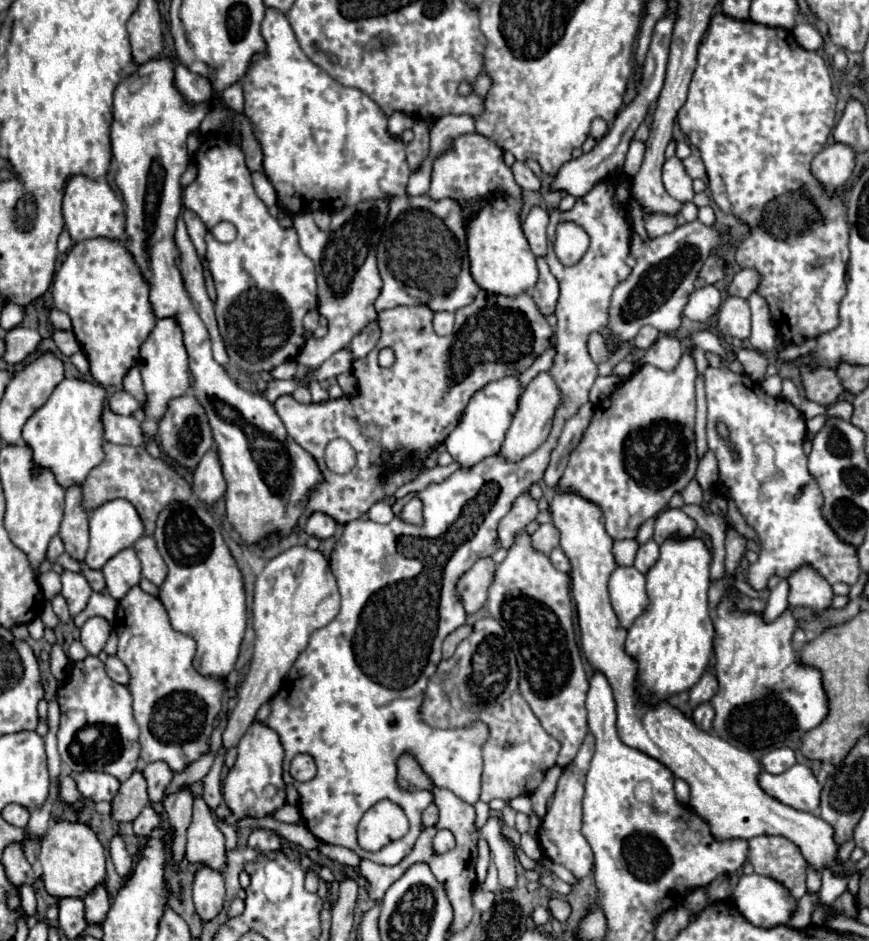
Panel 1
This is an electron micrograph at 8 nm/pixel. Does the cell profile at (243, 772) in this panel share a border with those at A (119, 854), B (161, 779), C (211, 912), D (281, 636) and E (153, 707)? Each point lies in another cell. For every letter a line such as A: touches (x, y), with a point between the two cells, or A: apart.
A: apart
B: apart
C: apart
D: touches (244, 733)
E: apart

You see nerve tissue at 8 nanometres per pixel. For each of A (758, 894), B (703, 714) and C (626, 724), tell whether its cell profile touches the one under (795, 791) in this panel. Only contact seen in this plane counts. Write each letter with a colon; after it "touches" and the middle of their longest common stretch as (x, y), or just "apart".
A: apart
B: apart
C: touches (779, 800)

